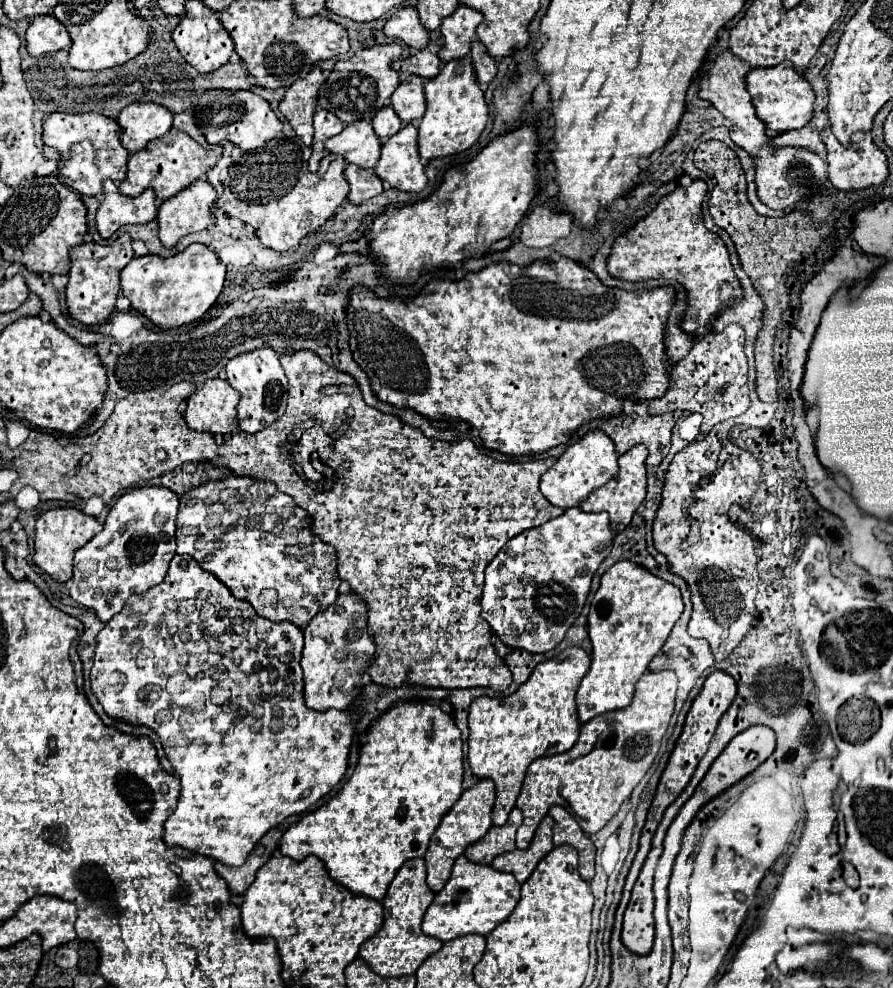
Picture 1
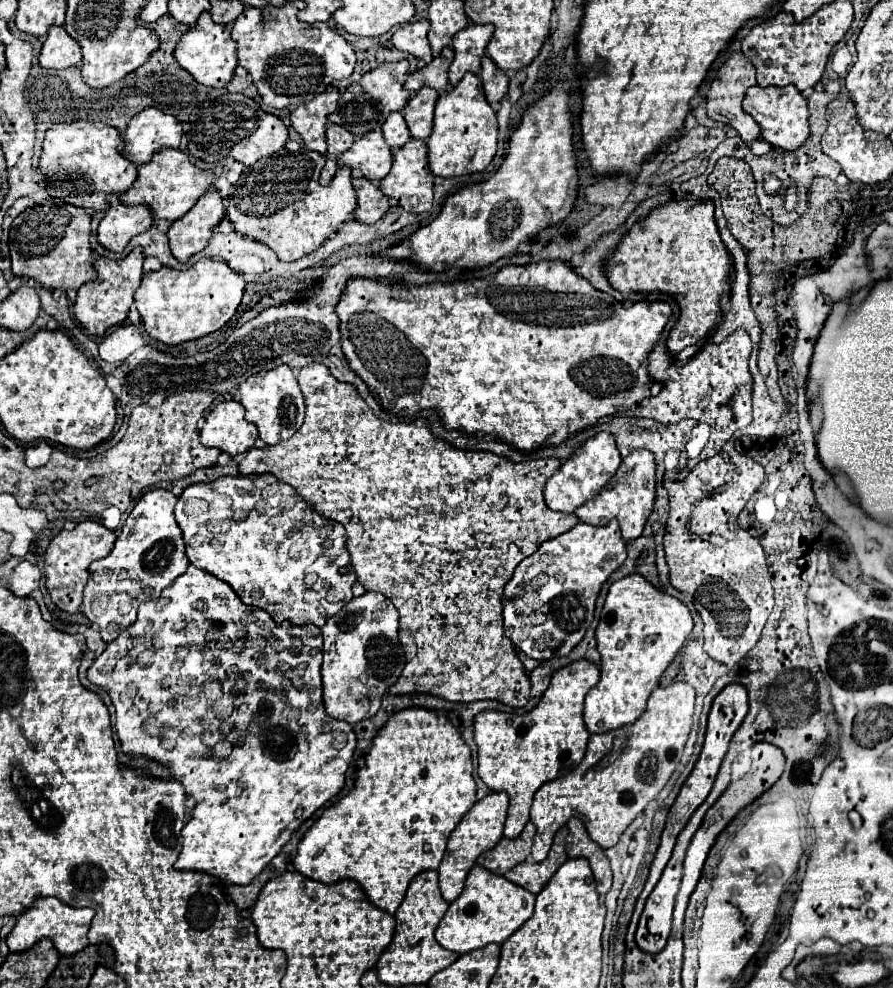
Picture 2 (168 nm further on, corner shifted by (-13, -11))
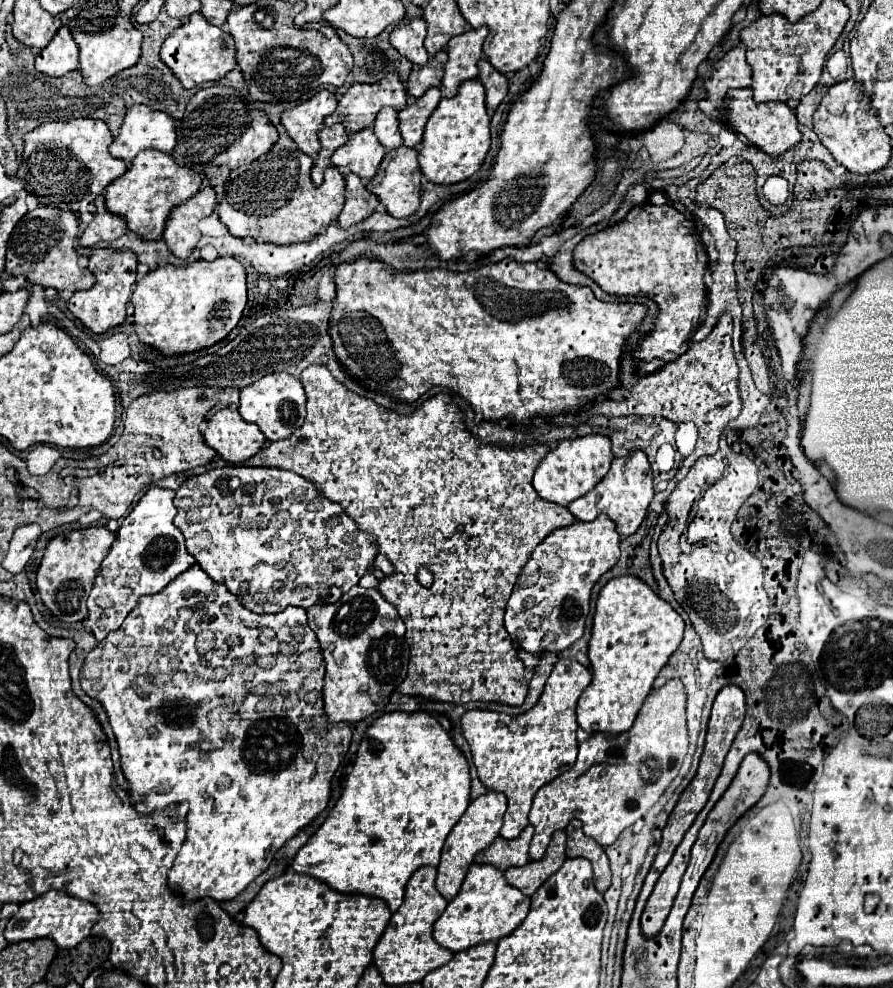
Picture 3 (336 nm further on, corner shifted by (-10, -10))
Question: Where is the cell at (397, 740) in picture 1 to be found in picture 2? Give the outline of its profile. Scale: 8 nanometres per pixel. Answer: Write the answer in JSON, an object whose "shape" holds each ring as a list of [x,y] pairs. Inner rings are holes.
{"shape":[[[422,707],[402,709],[394,713],[374,737],[354,789],[328,807],[304,835],[298,845],[294,867],[298,873],[326,885],[352,879],[362,885],[376,907],[394,915],[404,899],[408,883],[420,871],[438,869],[450,833],[474,803],[476,783],[472,779],[470,749],[454,725],[446,717]]]}

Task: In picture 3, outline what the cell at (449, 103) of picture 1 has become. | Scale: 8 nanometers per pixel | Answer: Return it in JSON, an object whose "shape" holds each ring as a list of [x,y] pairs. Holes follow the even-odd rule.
{"shape":[[[467,80],[459,86],[459,92],[453,98],[441,98],[439,106],[433,110],[421,150],[419,150],[419,166],[421,172],[435,184],[455,184],[473,176],[489,150],[489,114],[485,108],[485,88],[479,80]]]}

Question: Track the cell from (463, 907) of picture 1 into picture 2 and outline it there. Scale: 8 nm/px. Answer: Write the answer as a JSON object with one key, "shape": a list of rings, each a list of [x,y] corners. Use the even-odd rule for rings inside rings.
{"shape":[[[474,865],[464,883],[464,891],[450,903],[444,919],[436,929],[436,941],[454,953],[470,953],[490,943],[504,943],[514,931],[518,931],[534,909],[534,895],[520,885],[510,883],[502,875],[494,875],[488,869]]]}

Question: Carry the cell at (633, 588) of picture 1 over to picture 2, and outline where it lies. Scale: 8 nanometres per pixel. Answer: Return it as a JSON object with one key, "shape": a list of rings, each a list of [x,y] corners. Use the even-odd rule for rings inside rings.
{"shape":[[[640,575],[624,577],[610,585],[606,603],[602,609],[602,619],[596,627],[596,645],[600,651],[600,681],[592,687],[584,701],[584,723],[590,733],[606,733],[624,725],[634,723],[646,709],[650,693],[658,687],[660,675],[666,671],[668,663],[674,659],[678,649],[684,645],[686,637],[692,631],[692,615],[684,603],[676,597],[660,593]]]}

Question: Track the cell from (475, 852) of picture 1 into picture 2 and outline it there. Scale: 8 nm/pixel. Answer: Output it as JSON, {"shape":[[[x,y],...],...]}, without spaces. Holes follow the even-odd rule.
{"shape":[[[526,823],[524,831],[516,839],[502,837],[494,849],[482,853],[478,857],[478,865],[486,867],[492,873],[504,875],[506,871],[510,871],[518,863],[526,861],[526,857],[530,855],[530,849],[532,849],[534,835],[536,835],[534,823]]]}

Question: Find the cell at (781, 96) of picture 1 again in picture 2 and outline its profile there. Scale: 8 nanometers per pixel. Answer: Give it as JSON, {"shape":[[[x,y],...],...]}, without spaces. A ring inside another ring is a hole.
{"shape":[[[750,87],[746,91],[746,97],[742,101],[742,109],[754,117],[754,121],[760,125],[760,137],[764,141],[768,141],[772,147],[780,147],[786,151],[794,151],[798,149],[810,135],[808,129],[808,107],[806,107],[806,99],[802,97],[800,91],[796,91],[796,87]]]}

